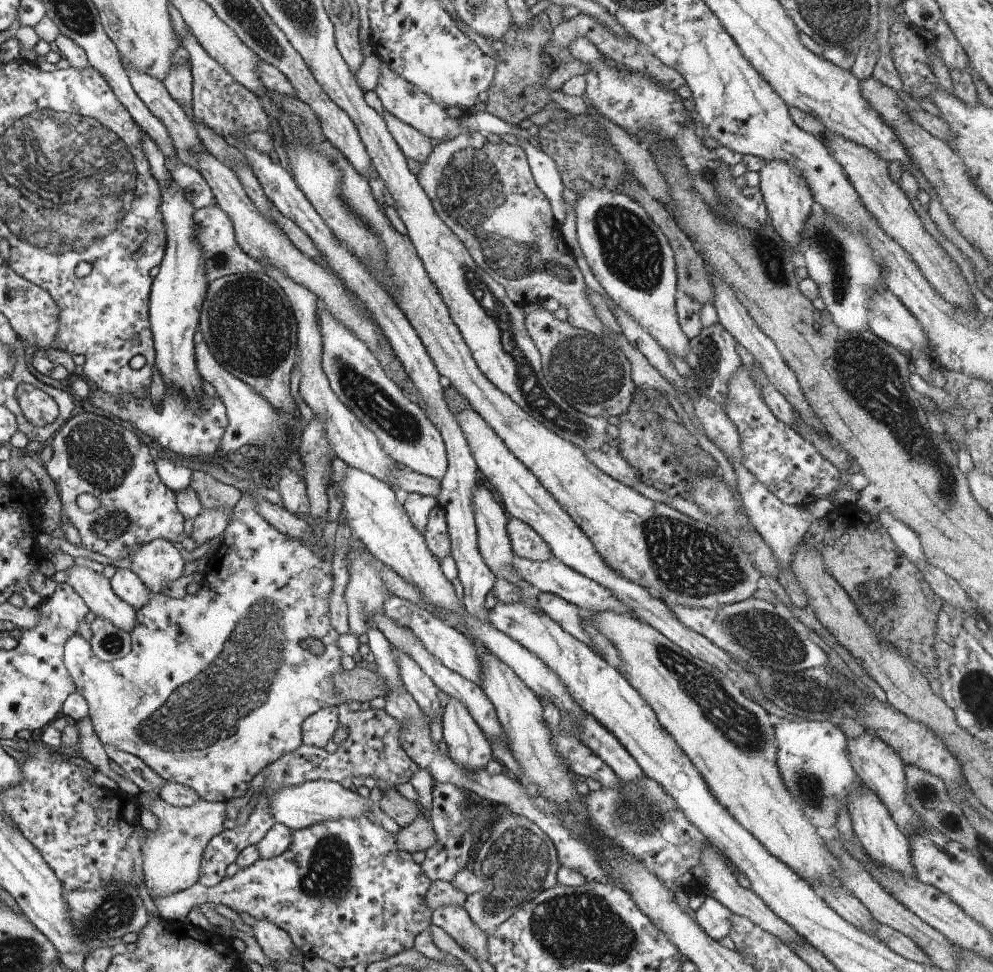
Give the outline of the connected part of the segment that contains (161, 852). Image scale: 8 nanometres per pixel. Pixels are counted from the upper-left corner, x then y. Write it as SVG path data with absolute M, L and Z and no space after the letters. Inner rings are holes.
M147 794L152 798L152 805L148 807L158 818L158 830L150 831L145 835L143 845L143 874L145 885L151 897L162 897L164 895L176 894L184 889L190 888L199 880L199 868L204 849L208 841L224 830L226 817L226 802L212 802L198 799L191 807L175 807L164 802L158 794Z

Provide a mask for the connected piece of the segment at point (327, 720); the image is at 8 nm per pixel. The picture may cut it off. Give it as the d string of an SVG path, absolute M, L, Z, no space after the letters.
M335 706L317 710L302 723L302 743L323 749L332 740L339 725L339 714Z

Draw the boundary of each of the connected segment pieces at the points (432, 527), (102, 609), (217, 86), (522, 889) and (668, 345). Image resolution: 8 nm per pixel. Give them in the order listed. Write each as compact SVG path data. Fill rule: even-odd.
M440 504L430 510L423 537L431 554L437 556L438 559L441 560L445 556L450 556L451 540L447 527L447 518L445 517L445 510Z
M77 560L67 581L89 605L97 617L107 620L120 630L131 633L136 624L136 610L122 600L96 565Z
M188 25L185 26L182 42L185 42L184 48L190 55L193 76L192 119L215 133L230 133L236 136L237 133L268 132L270 120L259 98L236 82L231 74L204 50L198 39L190 32Z
M512 811L502 812L493 822L490 836L483 839L482 847L474 858L474 874L485 887L480 892L467 895L466 912L473 923L489 936L523 904L536 898L542 890L558 885L559 868L554 842L534 821Z
M606 188L584 190L577 196L574 212L576 212L577 238L582 254L609 298L631 314L664 350L686 360L691 351L691 344L681 329L675 309L675 299L678 294L677 262L666 235L656 226L642 205L621 191L611 192Z

